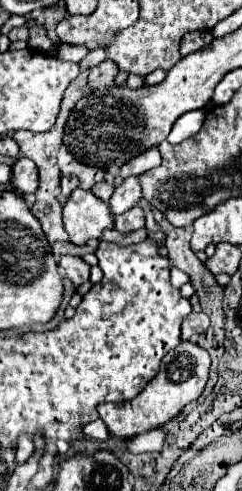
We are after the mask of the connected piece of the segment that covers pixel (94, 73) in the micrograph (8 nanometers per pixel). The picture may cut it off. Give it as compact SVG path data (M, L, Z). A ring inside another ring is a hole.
M105 59L103 63L99 63L97 67L93 67L89 71L87 85L93 91L95 89L103 89L103 87L113 87L115 85L115 77L117 77L117 63L113 63L111 59Z

